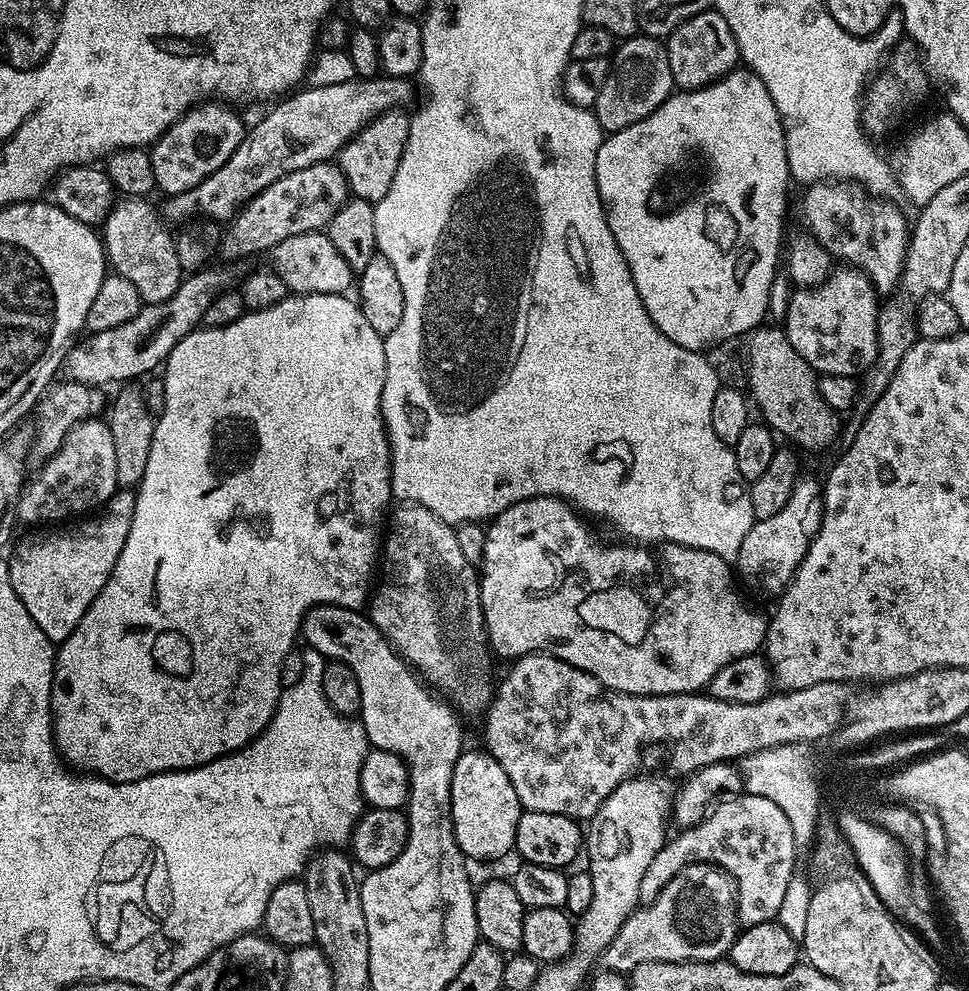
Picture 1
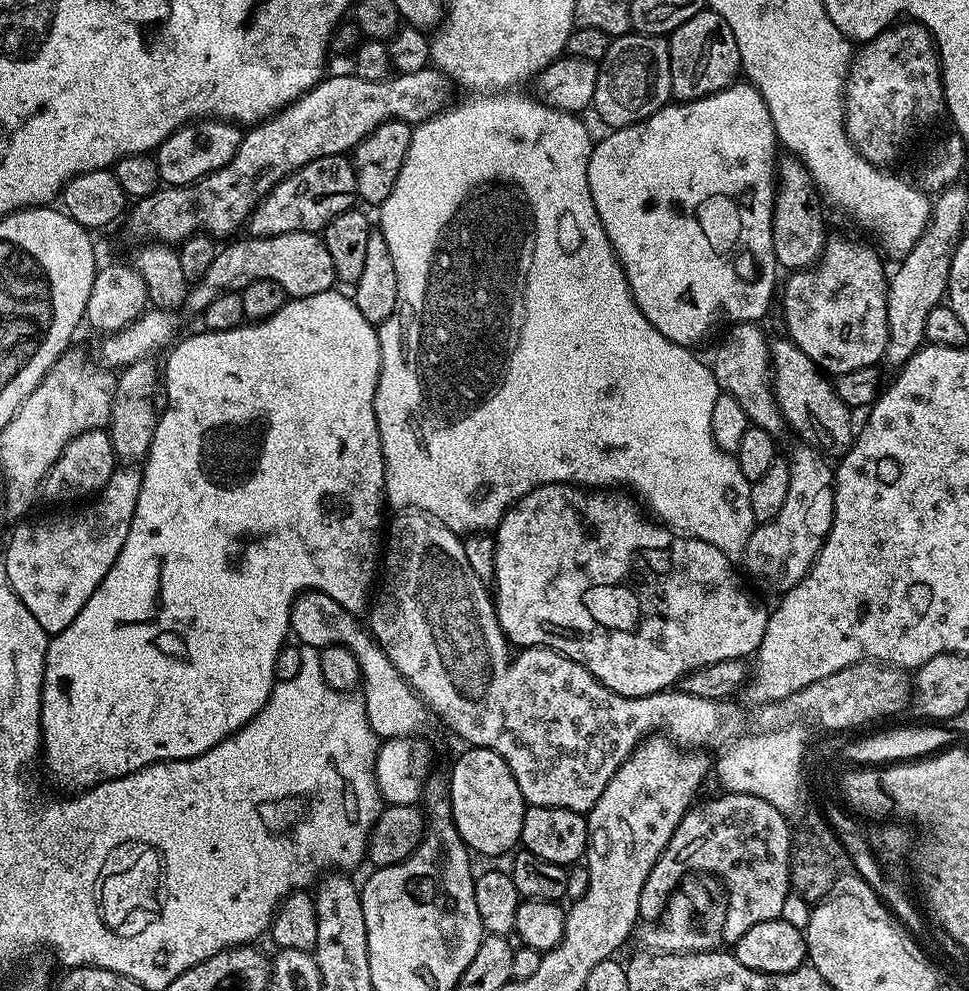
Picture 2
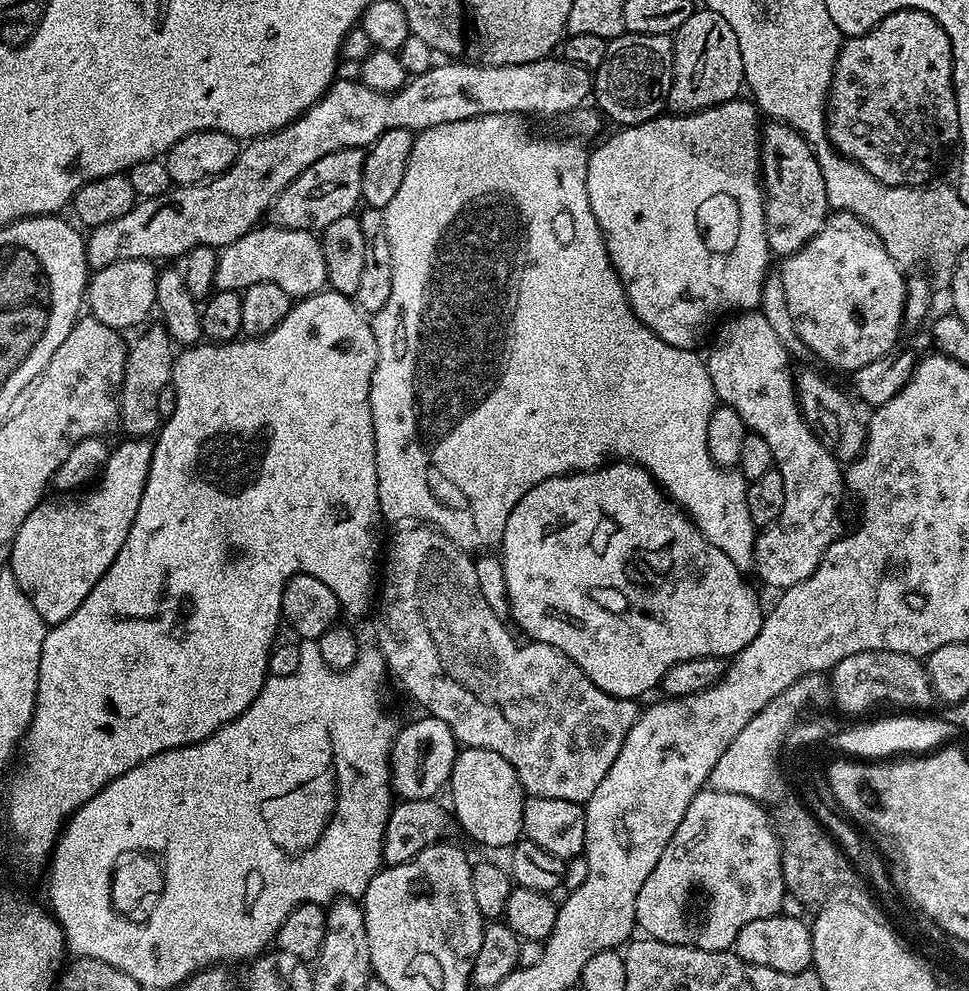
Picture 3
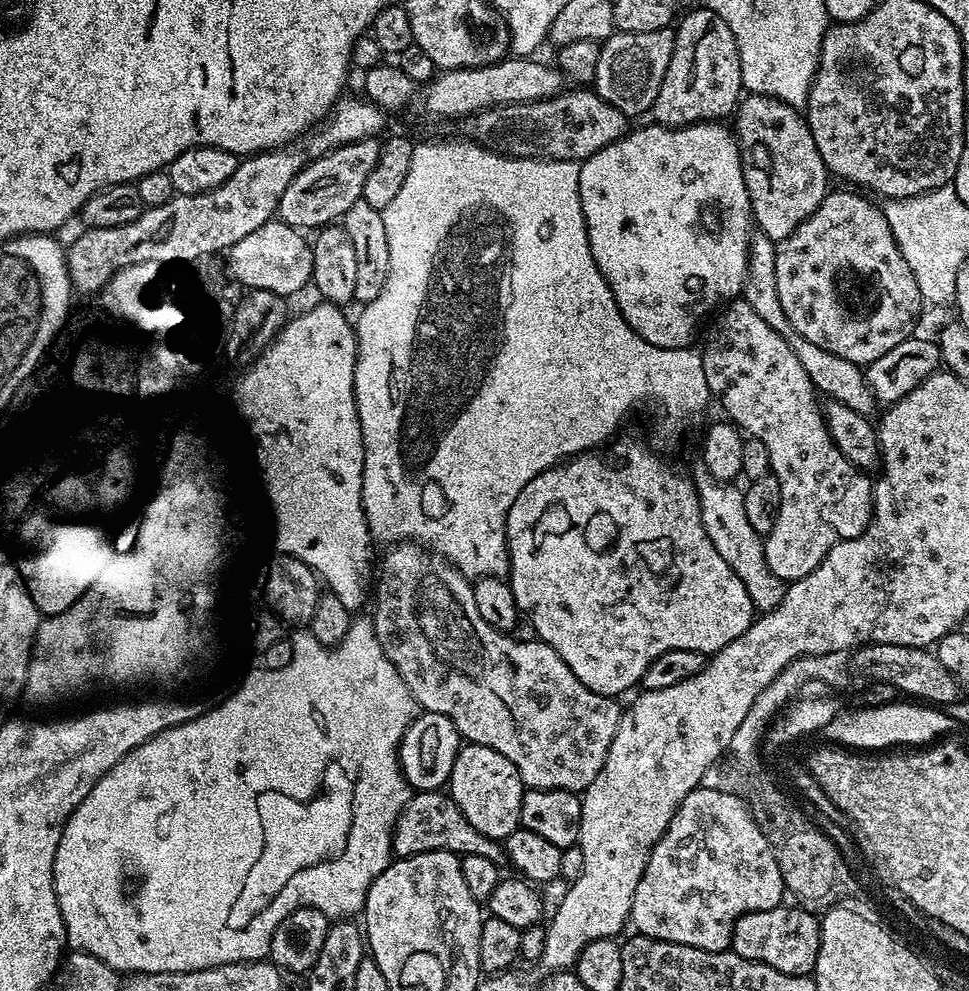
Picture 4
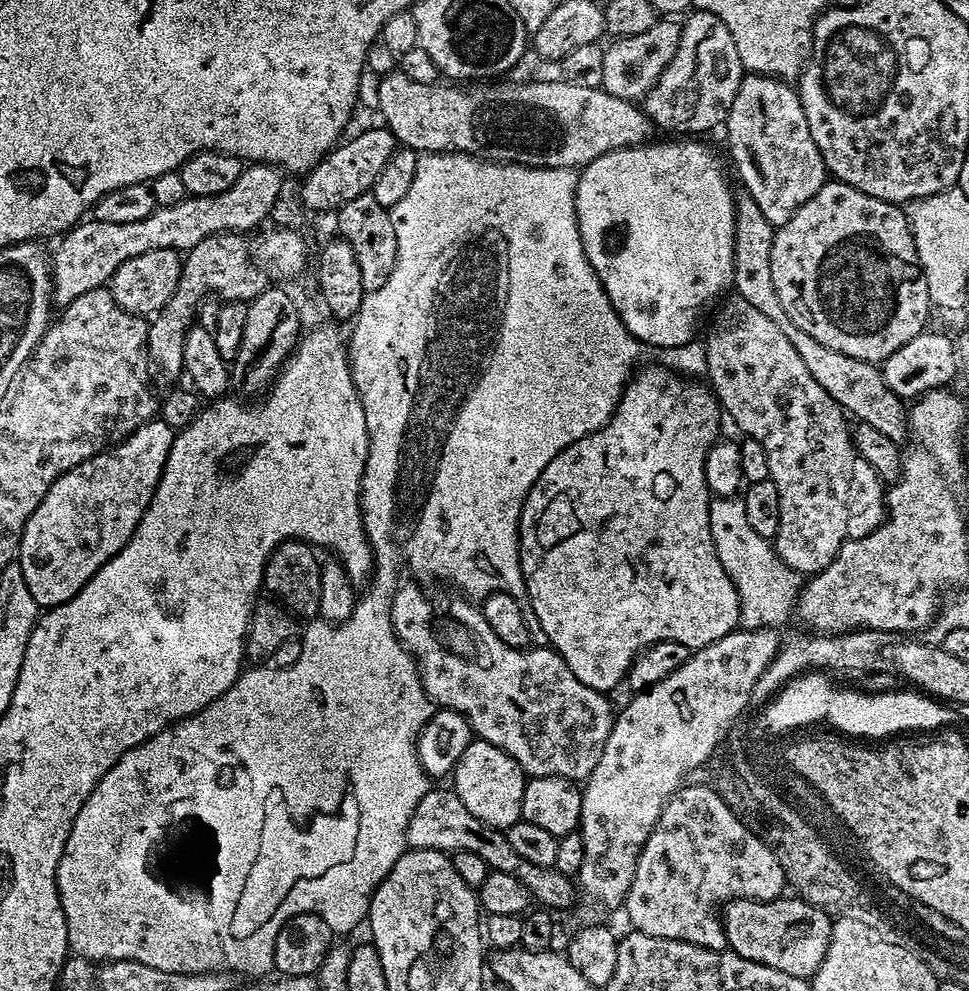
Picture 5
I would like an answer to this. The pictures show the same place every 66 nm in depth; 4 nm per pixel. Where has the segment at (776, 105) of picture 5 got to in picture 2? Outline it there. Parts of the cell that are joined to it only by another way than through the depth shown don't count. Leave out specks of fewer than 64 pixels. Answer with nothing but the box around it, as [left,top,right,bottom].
[772,155,826,269]

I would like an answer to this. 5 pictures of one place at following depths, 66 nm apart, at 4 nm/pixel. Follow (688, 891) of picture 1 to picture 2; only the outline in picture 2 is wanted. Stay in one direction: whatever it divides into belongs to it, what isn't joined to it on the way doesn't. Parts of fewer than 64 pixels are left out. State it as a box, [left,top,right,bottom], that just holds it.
[645,872,728,952]

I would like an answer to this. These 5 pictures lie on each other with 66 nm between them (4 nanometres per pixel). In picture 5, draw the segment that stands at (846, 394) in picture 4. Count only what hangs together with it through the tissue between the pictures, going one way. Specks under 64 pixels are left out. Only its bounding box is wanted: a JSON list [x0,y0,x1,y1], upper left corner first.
[732,190,909,442]

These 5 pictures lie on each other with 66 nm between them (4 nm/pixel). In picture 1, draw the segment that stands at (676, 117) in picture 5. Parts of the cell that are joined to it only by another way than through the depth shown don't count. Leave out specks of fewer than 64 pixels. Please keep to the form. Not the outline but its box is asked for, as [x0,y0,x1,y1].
[666,10,740,90]

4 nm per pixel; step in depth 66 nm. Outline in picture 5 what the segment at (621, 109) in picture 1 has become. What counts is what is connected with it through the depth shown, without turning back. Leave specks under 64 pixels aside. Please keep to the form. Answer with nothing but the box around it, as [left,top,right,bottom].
[602,18,681,101]

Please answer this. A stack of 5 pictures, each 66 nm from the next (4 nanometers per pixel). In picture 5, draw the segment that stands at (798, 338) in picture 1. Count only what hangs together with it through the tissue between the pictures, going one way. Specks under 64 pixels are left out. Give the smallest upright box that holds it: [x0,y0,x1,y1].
[770,179,930,364]

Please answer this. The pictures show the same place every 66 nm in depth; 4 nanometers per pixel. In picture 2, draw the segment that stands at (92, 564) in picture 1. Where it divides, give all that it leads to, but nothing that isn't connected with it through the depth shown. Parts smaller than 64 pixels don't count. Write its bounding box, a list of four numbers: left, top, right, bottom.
[2,466,141,634]

